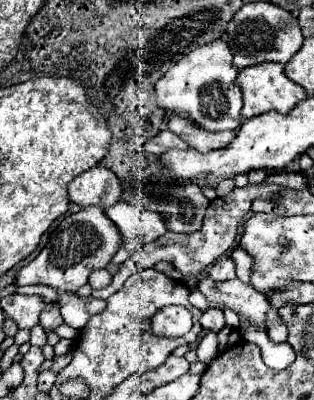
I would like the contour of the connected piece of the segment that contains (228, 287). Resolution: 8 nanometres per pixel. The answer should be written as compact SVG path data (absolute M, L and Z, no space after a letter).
M204 275L198 283L198 289L206 295L206 299L214 305L224 303L234 309L242 321L250 321L258 327L266 327L266 311L270 307L264 293L256 291L252 285L242 283L240 279L232 281L212 281L210 275Z

